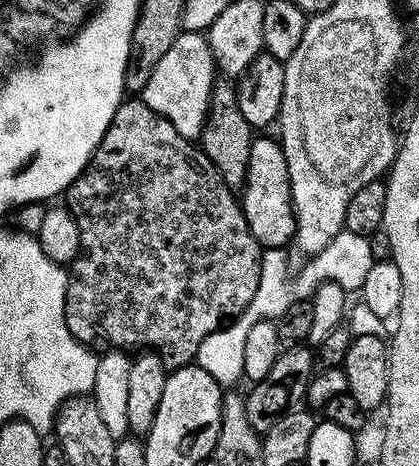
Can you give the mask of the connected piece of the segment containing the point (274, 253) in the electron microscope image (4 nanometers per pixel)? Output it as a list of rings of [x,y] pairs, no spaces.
[[[341,230],[329,245],[325,245],[316,255],[306,260],[307,264],[300,269],[296,279],[287,276],[287,263],[283,260],[282,250],[264,250],[261,281],[257,285],[253,301],[249,301],[242,313],[219,330],[209,333],[205,341],[201,341],[194,362],[220,385],[235,385],[235,382],[240,382],[245,365],[245,336],[249,334],[249,329],[253,329],[253,325],[262,319],[278,320],[285,313],[285,309],[289,309],[289,305],[293,305],[298,299],[310,299],[322,283],[340,283],[349,293],[358,292],[365,276],[369,274],[369,269],[377,262],[377,255],[371,252],[371,242],[368,236]]]

